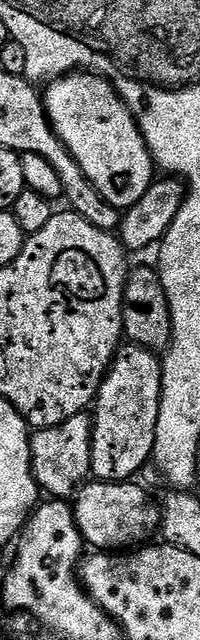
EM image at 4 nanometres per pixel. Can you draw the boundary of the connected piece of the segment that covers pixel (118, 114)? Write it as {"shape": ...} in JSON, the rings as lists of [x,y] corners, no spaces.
{"shape":[[[76,70],[50,81],[46,88],[47,96],[45,92],[42,102],[47,110],[47,120],[69,150],[69,154],[73,154],[77,166],[81,166],[85,178],[93,182],[97,194],[101,194],[105,202],[120,210],[132,208],[137,202],[141,202],[145,190],[149,190],[149,186],[156,179],[157,165],[151,158],[151,152],[141,134],[139,123],[131,115],[124,100],[120,98],[114,84],[104,76],[96,76],[94,72]]]}

